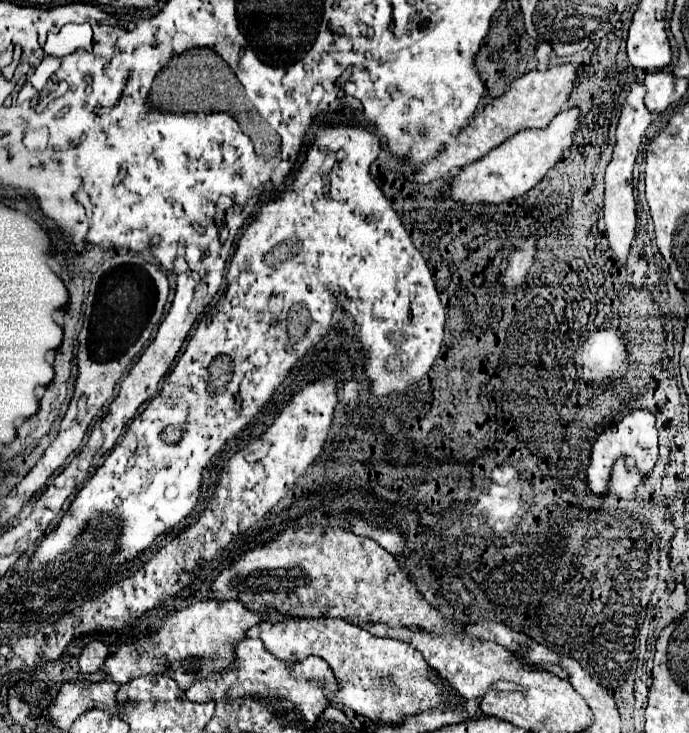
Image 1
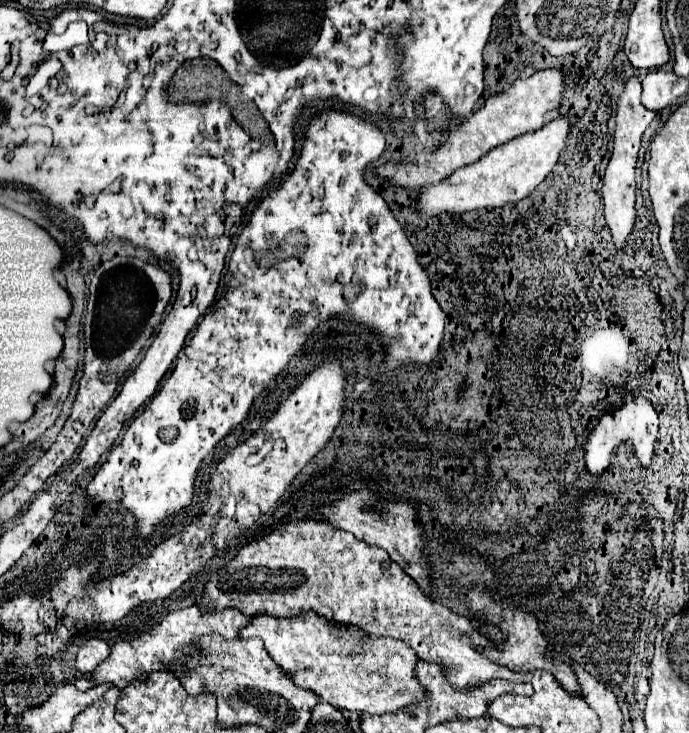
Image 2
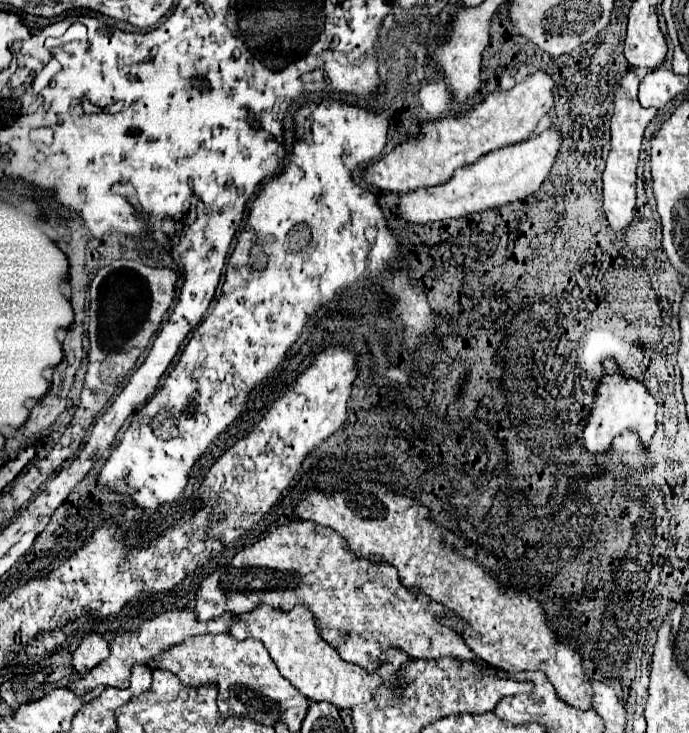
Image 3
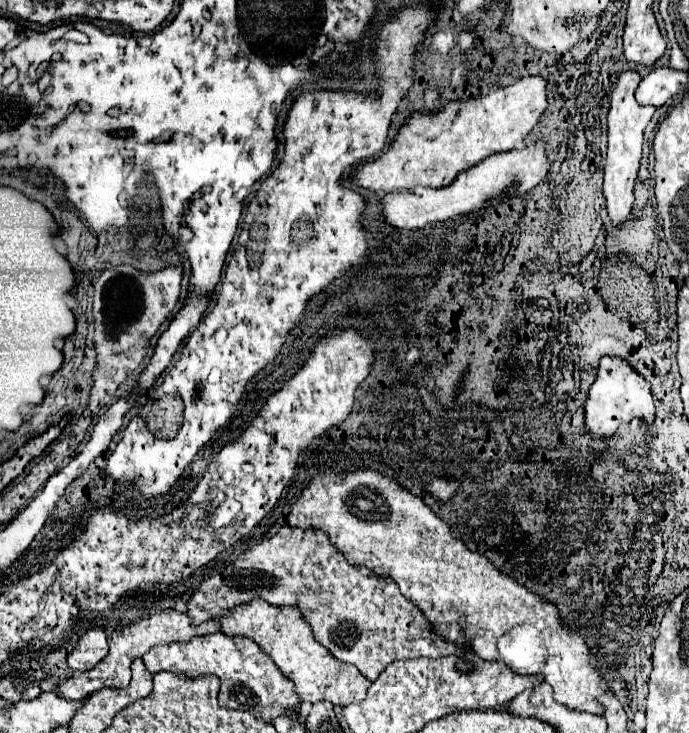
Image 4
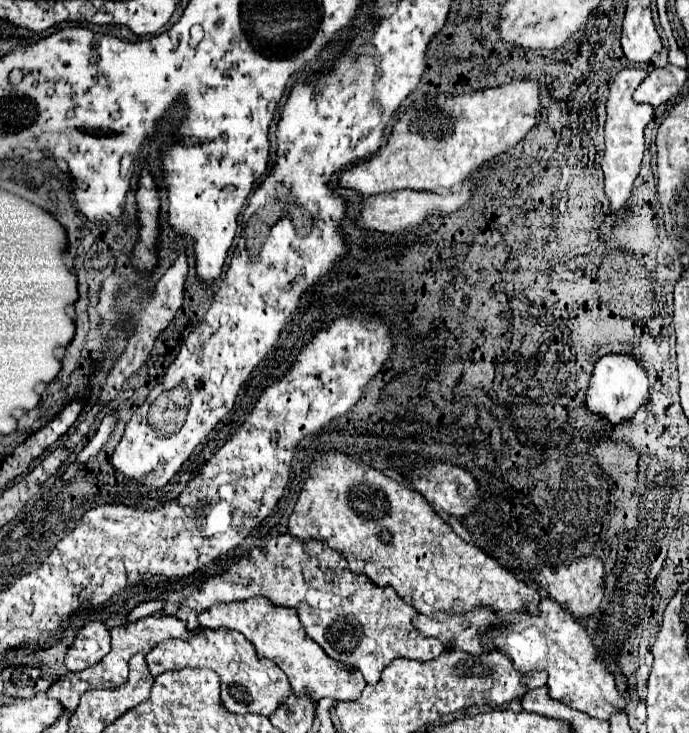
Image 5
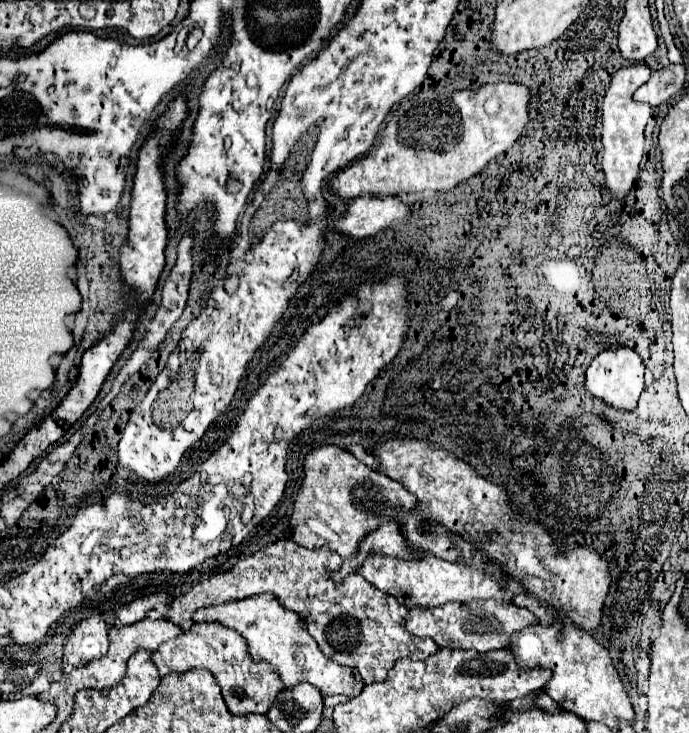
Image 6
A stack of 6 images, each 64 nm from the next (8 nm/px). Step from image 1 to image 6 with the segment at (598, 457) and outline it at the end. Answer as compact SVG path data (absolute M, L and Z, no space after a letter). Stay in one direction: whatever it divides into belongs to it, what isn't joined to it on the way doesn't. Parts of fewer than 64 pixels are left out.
M630 348L604 350L590 362L590 366L586 370L586 390L594 398L598 398L600 402L604 402L616 410L624 410L624 412L634 410L644 388L646 388L644 386L644 364L642 364L640 356Z

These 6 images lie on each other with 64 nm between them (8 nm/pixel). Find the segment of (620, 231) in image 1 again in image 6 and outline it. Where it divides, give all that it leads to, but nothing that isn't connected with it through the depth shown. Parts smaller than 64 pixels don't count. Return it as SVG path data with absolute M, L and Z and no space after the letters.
M632 64L632 66L620 68L612 76L610 88L606 90L604 104L602 104L602 120L604 120L604 126L602 126L602 144L604 144L602 168L606 174L606 188L618 200L622 200L630 192L630 188L638 176L640 160L644 154L644 128L646 128L648 118L652 116L652 108L650 108L650 104L634 102L632 94L648 78L650 78L650 68L644 64Z

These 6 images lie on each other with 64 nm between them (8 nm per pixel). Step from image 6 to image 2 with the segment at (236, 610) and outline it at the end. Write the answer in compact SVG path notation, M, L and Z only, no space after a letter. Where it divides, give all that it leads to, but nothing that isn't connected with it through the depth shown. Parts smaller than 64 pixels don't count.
M304 612L296 618L274 618L268 614L254 616L254 620L240 632L242 638L258 636L264 640L264 646L272 660L282 666L282 670L292 676L292 680L300 688L308 688L320 696L320 700L336 706L346 708L362 714L392 714L400 712L406 706L418 704L420 700L428 698L428 692L422 688L420 680L416 680L416 664L418 656L404 644L402 640L394 638L378 638L378 636L362 636L362 632L356 632L356 628L344 628L338 624L332 624L332 620L324 620L324 616L318 616L314 612Z

